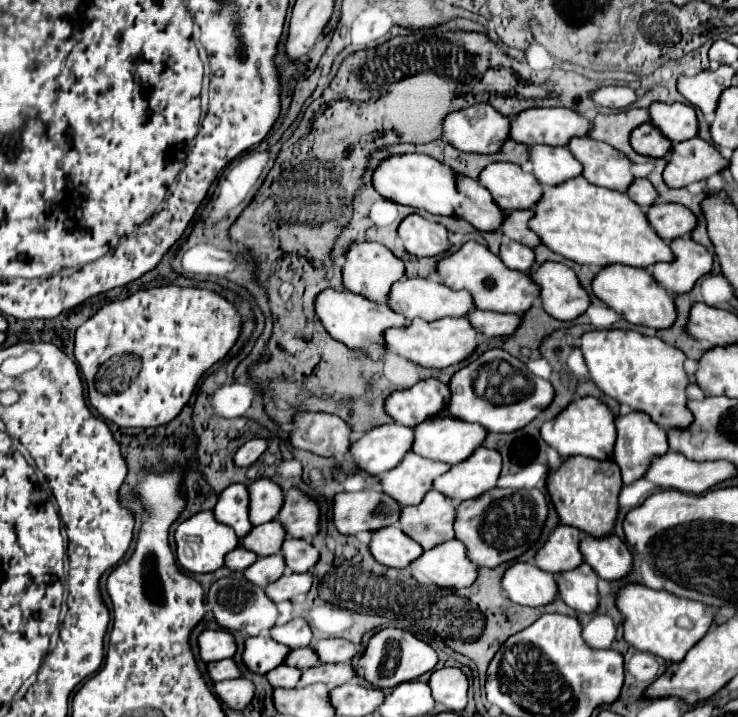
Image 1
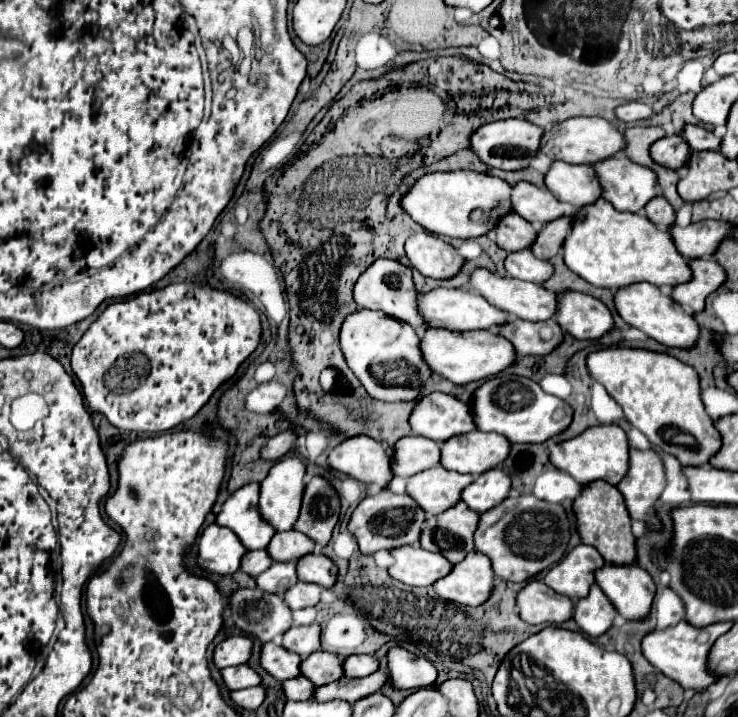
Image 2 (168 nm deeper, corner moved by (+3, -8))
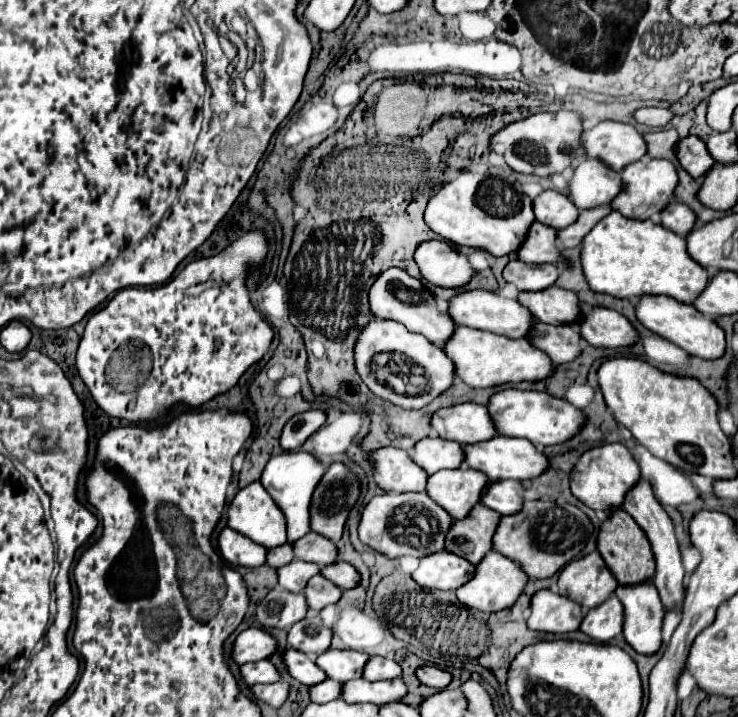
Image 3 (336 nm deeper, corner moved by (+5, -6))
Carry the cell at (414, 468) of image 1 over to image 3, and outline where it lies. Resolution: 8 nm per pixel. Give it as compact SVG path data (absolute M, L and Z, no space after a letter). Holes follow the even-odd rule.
M439 470L429 476L427 494L431 494L431 498L455 520L463 520L479 504L481 494L487 486L489 478L479 470Z

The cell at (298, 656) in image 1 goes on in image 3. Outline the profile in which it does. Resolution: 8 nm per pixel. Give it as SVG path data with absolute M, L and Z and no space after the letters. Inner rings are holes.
M327 650L317 658L317 664L327 672L331 680L349 682L361 678L367 658L371 656L355 650Z

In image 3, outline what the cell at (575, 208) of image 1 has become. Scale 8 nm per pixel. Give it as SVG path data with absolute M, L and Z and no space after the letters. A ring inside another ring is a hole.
M619 212L605 216L583 240L581 252L583 272L595 292L611 294L615 298L641 296L671 296L679 302L693 304L693 300L707 288L711 270L699 266L687 254L683 236L665 230L651 220L631 220Z

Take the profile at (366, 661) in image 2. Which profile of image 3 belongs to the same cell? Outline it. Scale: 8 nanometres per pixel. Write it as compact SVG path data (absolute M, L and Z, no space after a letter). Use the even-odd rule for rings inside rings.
M373 656L365 670L363 670L363 678L369 682L379 682L379 680L393 680L401 676L401 666L391 660L391 658L383 658L383 656Z

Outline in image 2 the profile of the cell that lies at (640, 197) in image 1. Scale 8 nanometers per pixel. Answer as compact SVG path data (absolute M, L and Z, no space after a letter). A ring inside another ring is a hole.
M655 196L653 200L649 200L649 204L645 204L645 208L643 208L643 214L653 224L657 224L657 226L663 224L663 228L669 228L675 222L675 210L663 196Z

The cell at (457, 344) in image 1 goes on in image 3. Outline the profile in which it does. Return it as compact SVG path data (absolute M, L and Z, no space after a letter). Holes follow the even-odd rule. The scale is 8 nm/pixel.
M461 326L457 332L443 344L447 356L455 362L455 370L459 380L463 380L471 388L491 388L501 384L519 384L523 380L527 382L539 382L555 372L555 364L551 358L535 348L527 338L511 340L507 336L499 336L487 330L475 330Z

